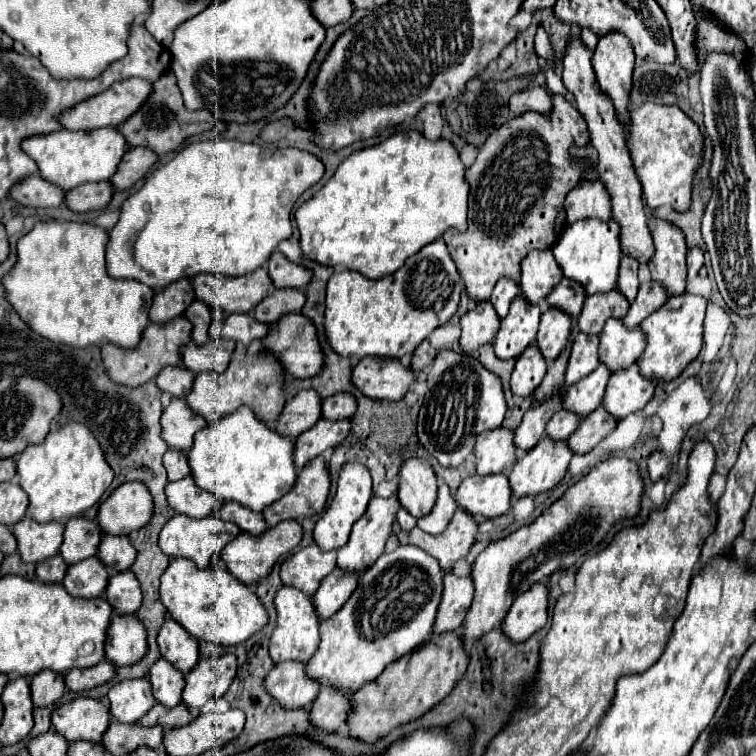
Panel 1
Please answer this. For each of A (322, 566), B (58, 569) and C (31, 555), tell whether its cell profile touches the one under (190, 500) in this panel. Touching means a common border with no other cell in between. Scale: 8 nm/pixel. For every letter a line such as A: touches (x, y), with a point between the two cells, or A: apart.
A: apart
B: apart
C: apart

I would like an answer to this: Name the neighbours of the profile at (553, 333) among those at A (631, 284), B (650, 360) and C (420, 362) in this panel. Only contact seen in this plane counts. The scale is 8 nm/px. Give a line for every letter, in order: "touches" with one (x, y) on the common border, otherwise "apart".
A: apart
B: apart
C: apart

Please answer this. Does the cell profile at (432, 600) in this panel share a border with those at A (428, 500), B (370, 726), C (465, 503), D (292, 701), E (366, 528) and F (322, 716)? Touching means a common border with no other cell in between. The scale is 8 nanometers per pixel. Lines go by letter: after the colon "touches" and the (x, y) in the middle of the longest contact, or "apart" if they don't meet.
A: apart
B: touches (389, 663)
C: apart
D: touches (309, 677)
E: touches (373, 563)
F: touches (335, 688)

